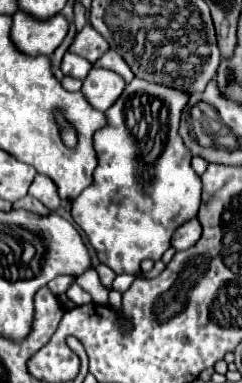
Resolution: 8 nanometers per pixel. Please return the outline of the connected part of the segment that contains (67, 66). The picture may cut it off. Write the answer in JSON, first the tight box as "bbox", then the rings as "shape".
{"bbox":[61,52,91,80],"shape":[[[65,52],[63,60],[61,60],[61,72],[65,76],[73,76],[73,78],[83,80],[89,70],[91,70],[91,64],[85,58],[81,58],[81,56],[73,54],[73,52]]]}

